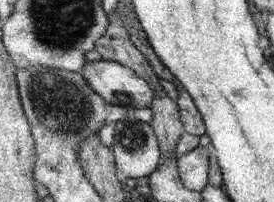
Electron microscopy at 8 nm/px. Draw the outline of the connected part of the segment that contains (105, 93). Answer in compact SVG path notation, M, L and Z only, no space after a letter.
M93 55L81 72L86 76L88 84L110 104L133 110L151 108L156 99L157 93L150 81L138 76L134 68L118 61Z

